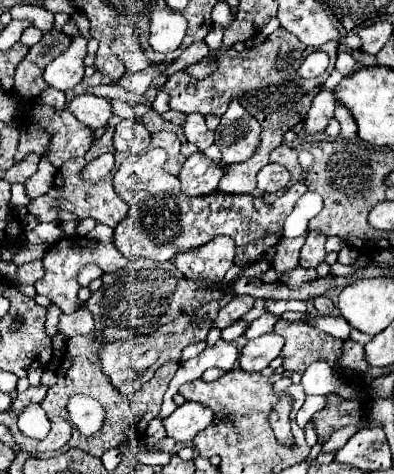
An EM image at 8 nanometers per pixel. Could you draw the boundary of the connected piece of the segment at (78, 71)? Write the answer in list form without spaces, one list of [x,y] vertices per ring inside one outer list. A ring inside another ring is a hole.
[[[68,21],[63,26],[63,31],[74,37],[72,46],[46,66],[44,80],[52,88],[66,92],[84,78],[84,36],[72,21]]]

